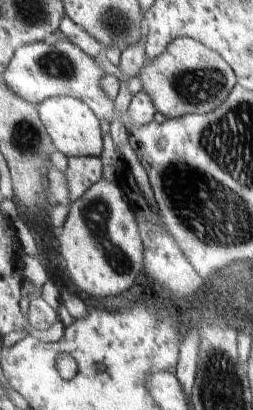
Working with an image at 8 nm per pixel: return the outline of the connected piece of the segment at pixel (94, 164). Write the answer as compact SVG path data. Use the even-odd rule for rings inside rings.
M68 157L66 175L73 200L81 198L104 177L101 157Z

